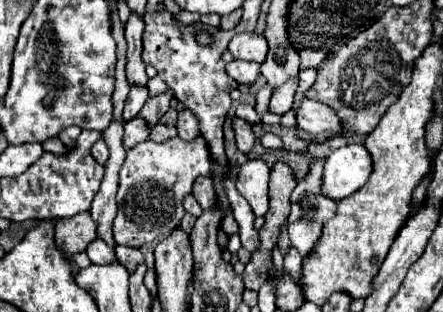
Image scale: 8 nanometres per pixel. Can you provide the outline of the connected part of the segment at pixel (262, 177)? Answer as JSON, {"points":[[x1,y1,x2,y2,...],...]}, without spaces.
{"points":[[258,158,246,160,240,166,236,178,236,190,248,200,256,216,264,216,268,212,268,180,270,180,270,170]]}

